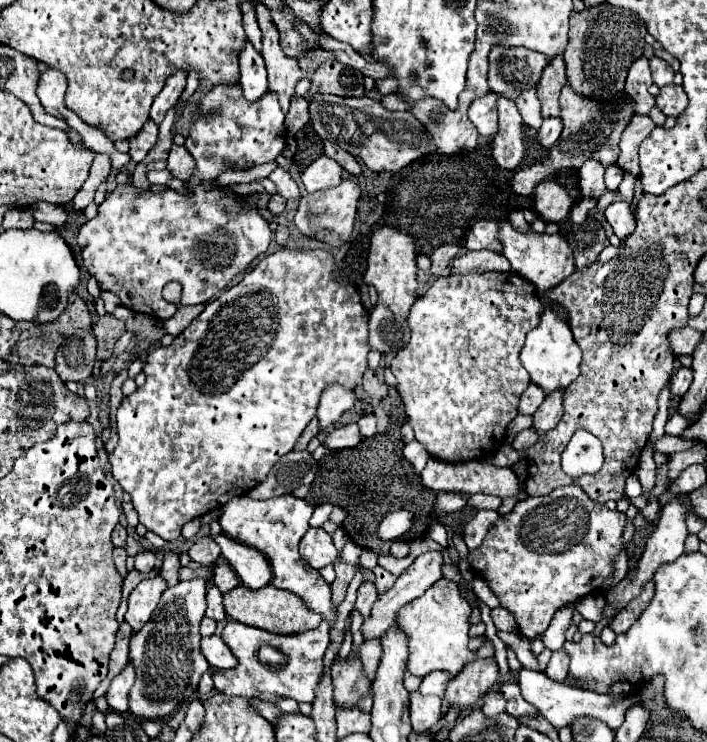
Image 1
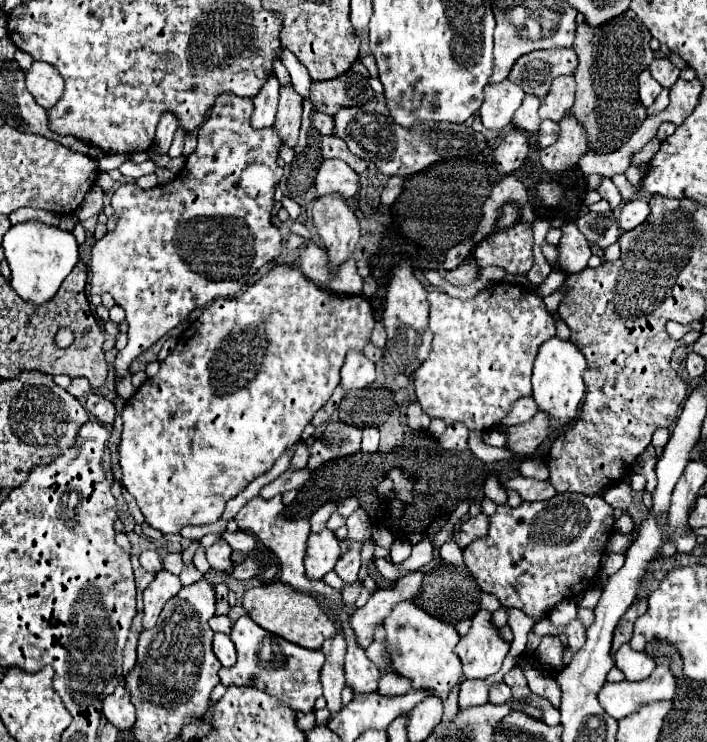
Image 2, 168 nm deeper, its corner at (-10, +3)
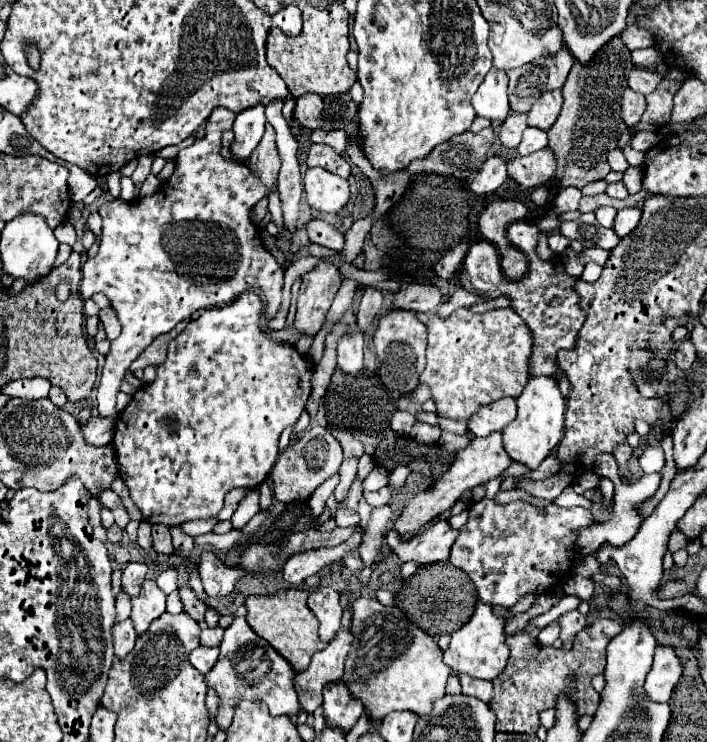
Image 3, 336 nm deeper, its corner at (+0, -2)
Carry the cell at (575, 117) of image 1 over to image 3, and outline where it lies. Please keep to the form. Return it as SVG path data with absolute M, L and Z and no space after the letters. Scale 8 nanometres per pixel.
M544 148L532 156L514 158L508 162L508 176L528 190L538 188L554 176L554 154Z

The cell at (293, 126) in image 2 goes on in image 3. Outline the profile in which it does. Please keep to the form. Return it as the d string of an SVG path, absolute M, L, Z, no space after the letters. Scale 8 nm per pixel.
M266 124L266 132L258 144L258 148L252 152L250 160L248 160L248 168L260 176L262 184L266 186L266 198L270 196L270 192L276 188L276 178L278 178L278 170L280 170L280 156L276 150L276 140L274 140L276 132L270 124Z

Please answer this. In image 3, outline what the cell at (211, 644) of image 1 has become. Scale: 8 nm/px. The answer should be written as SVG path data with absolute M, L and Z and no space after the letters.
M198 646L196 650L190 652L188 662L202 674L208 674L208 670L212 670L214 662L218 658L218 648L206 648L206 646Z

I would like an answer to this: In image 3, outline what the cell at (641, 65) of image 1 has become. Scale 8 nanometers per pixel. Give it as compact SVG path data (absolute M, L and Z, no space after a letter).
M628 88L628 90L624 90L624 94L622 94L620 108L622 108L622 120L626 122L626 126L634 126L634 124L640 120L644 108L646 108L646 100L644 100L642 94L634 94L634 92Z

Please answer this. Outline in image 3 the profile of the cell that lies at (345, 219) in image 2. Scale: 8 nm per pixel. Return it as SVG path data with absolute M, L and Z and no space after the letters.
M320 262L316 270L302 276L294 318L294 328L302 336L316 336L320 332L340 282L340 272L328 262Z

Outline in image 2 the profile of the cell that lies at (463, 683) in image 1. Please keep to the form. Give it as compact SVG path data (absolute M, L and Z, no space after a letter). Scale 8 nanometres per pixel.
M478 611L472 617L470 633L464 635L460 639L460 643L456 645L456 655L460 657L462 669L464 669L464 679L486 679L488 675L498 673L500 667L502 667L502 661L504 661L504 657L508 653L508 649L510 649L510 643L504 641L496 633L496 627L490 621L490 613L488 611Z

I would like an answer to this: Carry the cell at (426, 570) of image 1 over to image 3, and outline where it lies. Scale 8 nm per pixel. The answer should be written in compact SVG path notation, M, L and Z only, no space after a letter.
M350 628L338 630L336 638L320 652L312 656L310 666L298 672L294 678L294 688L304 712L312 714L322 704L322 690L342 678L342 666L350 650Z

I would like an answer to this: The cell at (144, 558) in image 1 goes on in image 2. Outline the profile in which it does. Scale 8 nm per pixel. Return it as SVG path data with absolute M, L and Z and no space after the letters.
M144 551L144 553L140 555L140 563L142 563L142 567L144 567L146 571L150 571L150 573L158 573L158 571L162 569L162 561L160 561L160 557L158 557L156 551Z

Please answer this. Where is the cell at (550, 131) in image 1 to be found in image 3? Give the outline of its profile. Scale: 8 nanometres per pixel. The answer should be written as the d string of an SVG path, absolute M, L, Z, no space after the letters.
M526 128L524 136L522 136L522 142L518 146L518 154L520 156L528 156L528 154L534 154L534 152L546 148L546 146L548 146L548 138L546 138L544 130Z

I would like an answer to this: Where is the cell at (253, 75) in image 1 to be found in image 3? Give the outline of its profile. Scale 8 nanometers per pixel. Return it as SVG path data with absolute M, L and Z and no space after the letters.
M256 106L254 110L242 110L240 114L236 114L234 120L234 142L230 146L232 152L232 160L242 162L246 160L252 150L258 146L262 134L264 134L264 106Z

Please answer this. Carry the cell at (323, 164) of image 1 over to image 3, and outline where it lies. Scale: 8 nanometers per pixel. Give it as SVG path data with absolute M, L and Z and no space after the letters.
M308 168L304 178L304 194L310 208L320 212L342 212L350 200L350 186L344 178L338 178L322 168Z

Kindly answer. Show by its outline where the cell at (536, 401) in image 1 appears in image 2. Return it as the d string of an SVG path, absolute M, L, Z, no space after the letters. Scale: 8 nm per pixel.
M522 397L520 401L516 401L516 407L512 407L512 413L508 413L508 417L504 417L502 425L512 427L512 425L520 425L524 421L528 421L530 417L534 417L538 411L538 405L534 403L532 397Z

